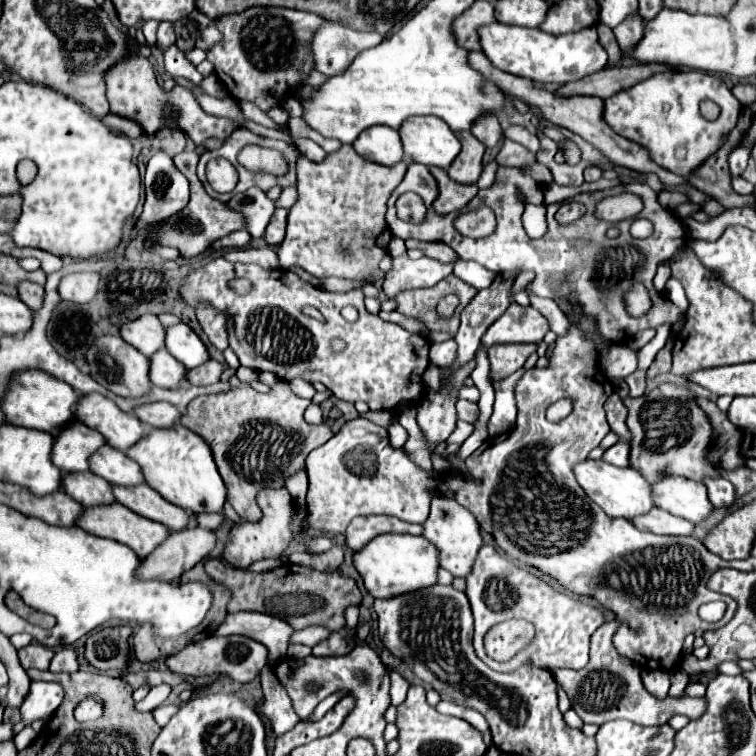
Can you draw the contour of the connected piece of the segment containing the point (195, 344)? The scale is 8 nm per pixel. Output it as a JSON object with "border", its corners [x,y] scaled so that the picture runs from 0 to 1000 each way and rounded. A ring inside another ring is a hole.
{"border":[[[234,429],[221,434],[221,463],[247,487],[261,487],[279,476],[274,458],[263,450],[263,444],[247,431],[247,429]]]}

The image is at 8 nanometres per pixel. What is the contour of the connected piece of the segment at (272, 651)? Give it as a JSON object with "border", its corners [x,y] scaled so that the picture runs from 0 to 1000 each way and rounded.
{"border":[[[340,810],[303,812],[298,823],[287,831],[287,839],[321,839],[351,852],[351,857],[356,860],[356,881],[364,881],[377,870],[388,836],[390,833],[377,820]]]}

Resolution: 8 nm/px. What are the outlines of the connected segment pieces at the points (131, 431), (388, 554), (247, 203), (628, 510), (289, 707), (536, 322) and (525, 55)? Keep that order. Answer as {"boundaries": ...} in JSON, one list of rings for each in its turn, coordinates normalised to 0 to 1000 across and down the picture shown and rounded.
{"boundaries":[[[[118,521],[107,526],[102,556],[134,571],[142,587],[160,598],[168,598],[197,571],[197,566],[181,550],[163,545],[149,529],[134,521]]],[[[515,706],[499,709],[499,714],[491,714],[483,725],[478,725],[478,730],[470,730],[467,746],[480,762],[483,778],[493,791],[520,791],[578,772],[581,728],[557,709]]],[[[329,249],[321,257],[311,257],[303,265],[306,275],[313,275],[316,280],[324,280],[327,288],[327,304],[335,315],[345,315],[361,280],[364,280],[364,265],[358,265],[345,249]]],[[[774,608],[763,614],[758,622],[763,630],[763,638],[771,643],[776,656],[790,664],[803,683],[816,683],[816,685],[829,685],[837,688],[840,683],[856,680],[866,667],[864,667],[864,640],[851,632],[851,627],[840,619],[816,619],[811,614],[803,614],[798,608]]],[[[351,884],[345,889],[345,905],[348,905],[348,918],[351,918],[351,929],[345,939],[358,952],[364,974],[372,974],[374,968],[385,966],[396,955],[396,947],[390,944],[388,931],[382,921],[377,918],[377,910],[366,902],[358,884]]],[[[676,399],[676,405],[668,410],[668,415],[655,423],[644,439],[636,447],[636,455],[642,460],[649,460],[655,455],[687,455],[687,452],[716,452],[724,442],[726,431],[724,423],[708,410],[705,405],[687,405],[684,399]]],[[[652,29],[642,37],[636,37],[636,58],[639,58],[642,74],[652,82],[655,90],[681,98],[681,101],[702,103],[702,106],[718,108],[718,111],[761,108],[761,106],[787,98],[803,87],[803,69],[792,58],[787,37],[774,37],[769,42],[731,48],[713,37],[705,40],[705,37],[671,34],[671,32]]]]}

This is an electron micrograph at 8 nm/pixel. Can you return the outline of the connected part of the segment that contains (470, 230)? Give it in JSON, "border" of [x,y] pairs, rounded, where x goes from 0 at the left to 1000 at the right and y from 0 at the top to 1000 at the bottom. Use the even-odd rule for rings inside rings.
{"border":[[[636,272],[631,278],[615,280],[602,291],[602,302],[610,304],[615,312],[626,312],[626,315],[636,315],[652,307],[655,302],[655,283]]]}

